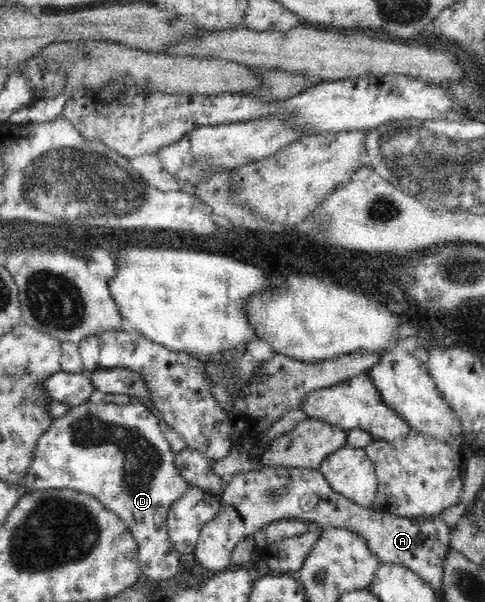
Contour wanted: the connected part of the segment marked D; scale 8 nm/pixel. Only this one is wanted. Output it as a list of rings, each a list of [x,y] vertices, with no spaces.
[[[89,399],[86,403],[81,405],[71,406],[71,409],[69,409],[65,415],[59,416],[51,422],[47,432],[39,439],[35,453],[33,453],[33,459],[31,459],[31,465],[29,465],[27,475],[25,475],[21,485],[24,492],[50,489],[70,489],[96,497],[104,508],[115,513],[128,526],[128,531],[132,533],[132,536],[138,545],[137,558],[140,570],[144,577],[148,577],[150,583],[157,584],[159,581],[171,579],[173,575],[179,571],[181,554],[178,553],[175,549],[174,543],[168,538],[167,517],[169,517],[169,511],[171,511],[171,504],[176,499],[179,499],[180,495],[183,495],[187,491],[189,484],[179,473],[178,467],[175,465],[175,454],[172,452],[168,440],[163,436],[159,415],[155,411],[151,411],[147,407],[147,403],[117,406],[113,403],[93,403],[93,399]]]

